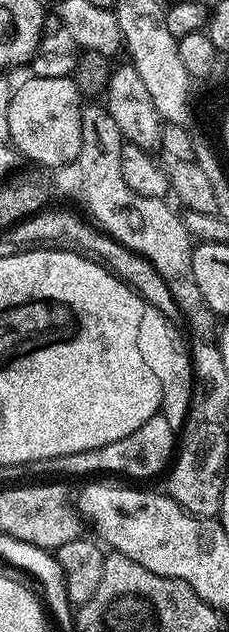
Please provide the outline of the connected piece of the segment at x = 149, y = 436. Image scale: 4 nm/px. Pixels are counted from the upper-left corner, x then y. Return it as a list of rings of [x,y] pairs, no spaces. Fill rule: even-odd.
[[[158,413],[154,417],[150,417],[150,421],[145,421],[143,425],[138,425],[138,429],[134,429],[134,433],[130,433],[127,437],[122,437],[118,441],[110,441],[110,445],[102,445],[98,449],[86,449],[82,453],[50,457],[46,460],[46,468],[48,467],[49,473],[52,474],[49,476],[52,477],[64,477],[60,475],[92,475],[88,477],[96,477],[99,476],[96,475],[99,471],[109,471],[112,475],[129,475],[132,478],[129,480],[140,481],[136,479],[152,479],[160,470],[163,472],[173,462],[174,452],[177,450],[177,447],[177,432],[172,430],[169,422]]]

